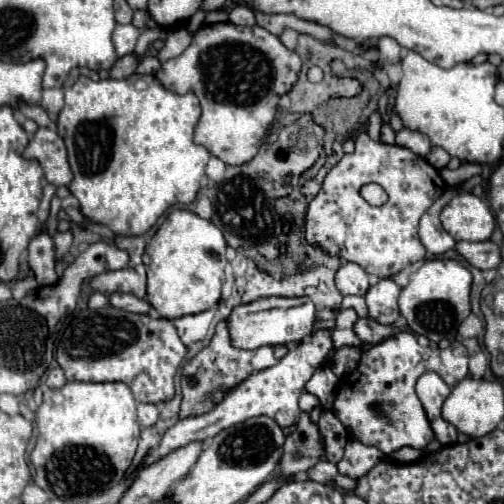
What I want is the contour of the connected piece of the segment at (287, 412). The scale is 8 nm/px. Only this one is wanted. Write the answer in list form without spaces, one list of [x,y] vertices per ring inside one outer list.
[[[317,330],[307,342],[301,342],[299,346],[291,348],[279,360],[279,364],[275,364],[275,366],[271,366],[267,370],[259,370],[259,372],[251,374],[247,380],[243,380],[213,410],[209,410],[209,412],[201,414],[201,416],[189,416],[189,418],[179,420],[173,428],[167,430],[167,434],[163,436],[159,448],[153,448],[145,456],[143,466],[149,466],[149,464],[165,458],[169,452],[173,452],[173,450],[177,450],[181,446],[187,446],[189,442],[213,438],[221,430],[225,430],[229,426],[235,426],[239,422],[245,422],[251,416],[271,416],[281,428],[287,428],[287,426],[297,424],[297,420],[301,416],[301,410],[297,406],[297,400],[299,400],[299,396],[301,396],[307,380],[321,366],[321,362],[325,362],[325,356],[327,356],[329,350],[331,350],[331,332],[329,330]]]

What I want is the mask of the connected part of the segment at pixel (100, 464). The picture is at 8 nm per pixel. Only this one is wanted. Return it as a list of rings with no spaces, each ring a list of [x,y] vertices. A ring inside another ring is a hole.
[[[67,382],[63,388],[43,392],[43,404],[37,408],[37,428],[39,438],[29,456],[35,466],[35,484],[41,486],[49,498],[69,500],[77,496],[89,496],[91,492],[103,492],[125,478],[127,468],[137,450],[139,420],[137,420],[137,400],[123,382]]]

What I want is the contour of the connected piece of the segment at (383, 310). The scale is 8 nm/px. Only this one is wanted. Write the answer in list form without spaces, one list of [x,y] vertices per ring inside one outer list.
[[[383,278],[375,286],[371,286],[365,294],[369,316],[379,324],[393,324],[399,318],[397,306],[399,292],[401,286],[397,286],[391,278]]]

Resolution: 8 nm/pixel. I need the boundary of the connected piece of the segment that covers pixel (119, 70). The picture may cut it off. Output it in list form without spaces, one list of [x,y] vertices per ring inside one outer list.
[[[133,52],[125,54],[125,56],[117,58],[117,62],[109,70],[109,74],[111,74],[111,78],[127,78],[127,76],[131,76],[131,72],[135,72],[137,64],[139,64],[139,56],[137,54],[133,54]]]

